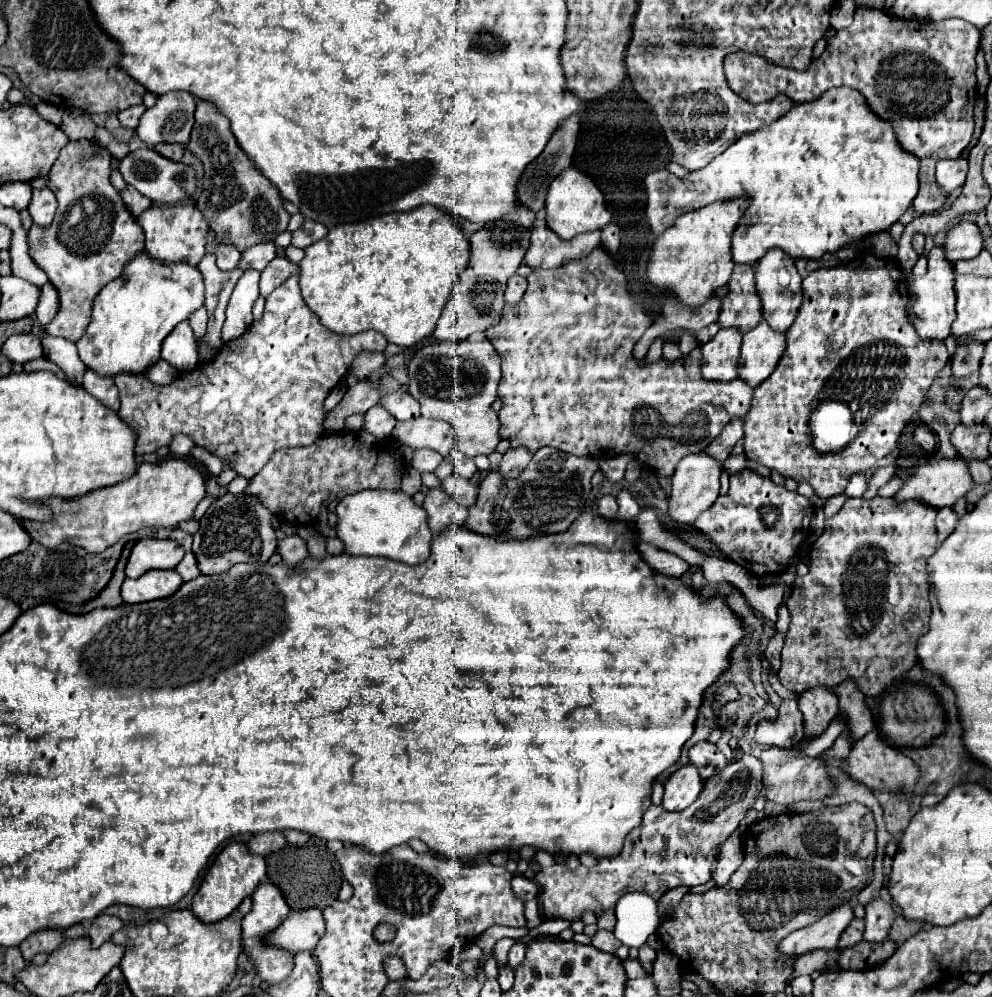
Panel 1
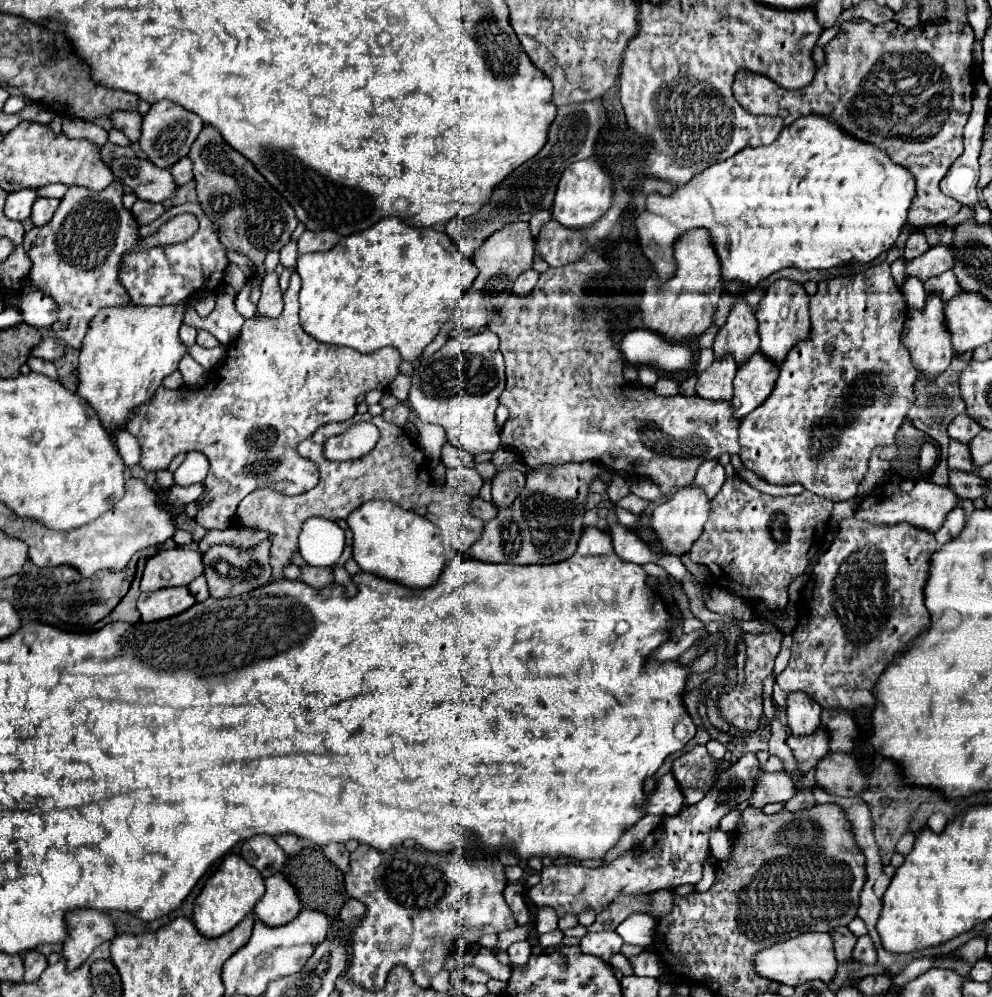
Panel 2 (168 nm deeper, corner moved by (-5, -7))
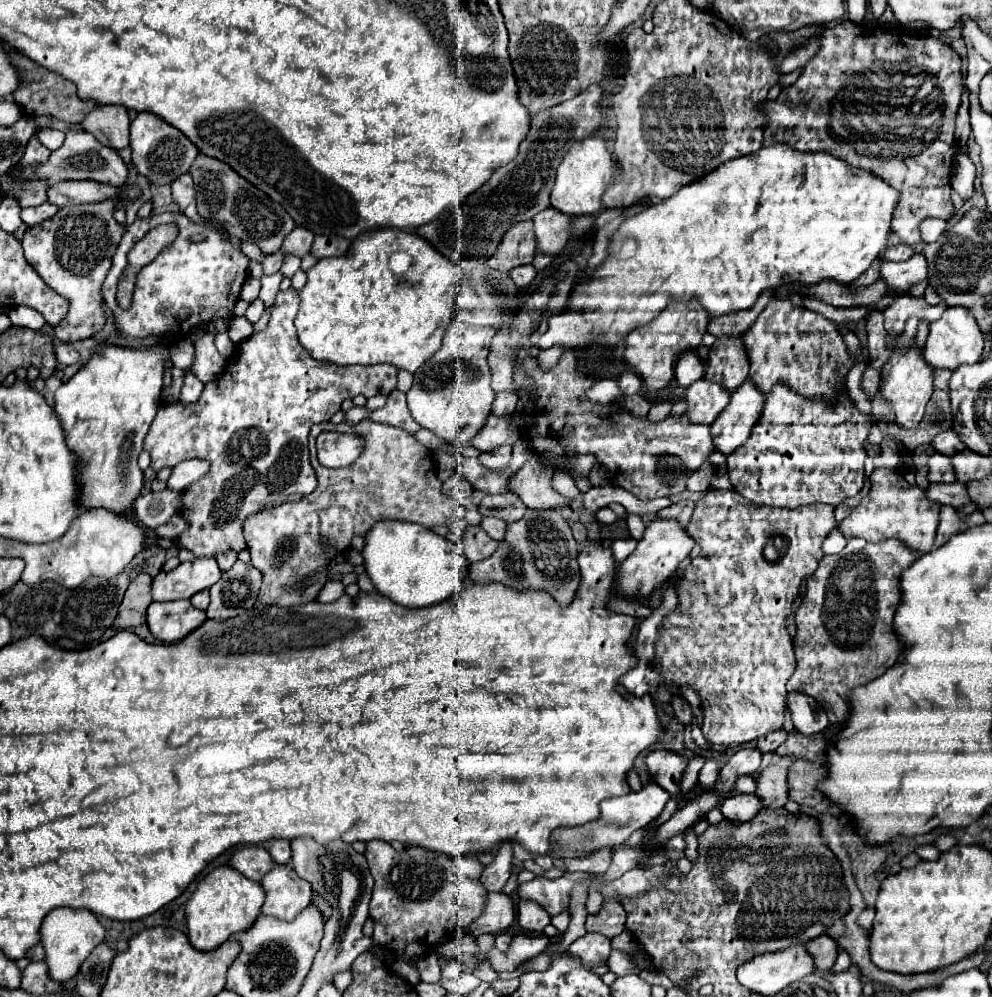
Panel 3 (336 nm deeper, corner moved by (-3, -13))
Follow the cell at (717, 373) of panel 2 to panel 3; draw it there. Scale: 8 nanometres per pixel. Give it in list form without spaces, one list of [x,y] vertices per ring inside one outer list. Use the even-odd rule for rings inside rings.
[[[705,378],[693,382],[687,388],[687,418],[691,424],[713,424],[721,410],[729,404],[727,390],[707,382]]]

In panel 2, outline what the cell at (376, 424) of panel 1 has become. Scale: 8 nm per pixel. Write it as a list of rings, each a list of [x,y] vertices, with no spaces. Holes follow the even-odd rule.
[[[401,404],[401,406],[391,408],[391,410],[383,410],[383,418],[385,418],[389,424],[395,424],[395,426],[399,426],[399,428],[405,428],[407,416],[409,416],[409,406],[407,406],[407,404]]]

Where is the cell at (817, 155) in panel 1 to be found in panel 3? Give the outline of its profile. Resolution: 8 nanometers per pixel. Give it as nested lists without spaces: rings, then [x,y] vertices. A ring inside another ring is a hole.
[[[763,146],[755,154],[747,154],[743,158],[723,162],[711,174],[691,182],[691,186],[683,186],[683,190],[679,190],[675,196],[659,204],[651,204],[645,210],[627,218],[613,236],[637,236],[637,238],[611,238],[609,248],[607,248],[607,258],[589,276],[585,276],[579,284],[573,286],[563,312],[557,316],[549,316],[547,332],[539,338],[537,348],[547,350],[551,346],[561,346],[563,350],[581,350],[587,346],[603,346],[603,348],[619,346],[621,340],[633,328],[651,322],[671,300],[689,302],[691,298],[697,298],[703,310],[711,318],[717,318],[717,316],[725,316],[725,314],[739,312],[739,310],[751,310],[757,298],[761,296],[761,292],[779,288],[785,282],[799,282],[805,286],[813,286],[813,284],[819,284],[821,280],[835,280],[839,284],[849,284],[871,266],[871,262],[881,254],[881,250],[887,248],[887,238],[891,232],[891,218],[895,210],[895,198],[897,194],[895,190],[891,190],[891,186],[887,186],[885,182],[879,182],[877,178],[871,178],[867,170],[847,166],[847,162],[839,162],[839,158],[831,158],[829,154],[799,154],[797,150],[791,150],[789,146]]]

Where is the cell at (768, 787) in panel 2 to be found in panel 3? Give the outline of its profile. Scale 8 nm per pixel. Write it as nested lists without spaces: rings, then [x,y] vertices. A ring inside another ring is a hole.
[[[741,794],[741,796],[727,798],[719,810],[731,822],[747,822],[747,820],[755,818],[755,814],[761,810],[761,806],[759,806],[759,798],[755,798],[755,794]]]

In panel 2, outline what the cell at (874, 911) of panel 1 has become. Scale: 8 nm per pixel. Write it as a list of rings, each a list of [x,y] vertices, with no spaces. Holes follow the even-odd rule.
[[[861,936],[857,940],[857,946],[853,950],[853,958],[859,960],[859,962],[865,962],[865,964],[875,964],[877,962],[877,950],[875,950],[875,944],[869,936]]]

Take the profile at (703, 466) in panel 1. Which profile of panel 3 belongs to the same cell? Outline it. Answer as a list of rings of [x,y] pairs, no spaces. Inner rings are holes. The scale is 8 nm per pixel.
[[[653,520],[637,548],[619,564],[615,576],[615,590],[625,598],[649,600],[659,584],[669,580],[677,570],[679,562],[689,556],[695,540],[675,520]]]

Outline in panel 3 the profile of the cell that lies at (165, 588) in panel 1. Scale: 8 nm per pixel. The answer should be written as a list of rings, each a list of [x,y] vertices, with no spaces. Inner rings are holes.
[[[189,600],[153,602],[147,610],[147,624],[155,638],[163,642],[181,642],[203,624],[205,612],[191,606]]]

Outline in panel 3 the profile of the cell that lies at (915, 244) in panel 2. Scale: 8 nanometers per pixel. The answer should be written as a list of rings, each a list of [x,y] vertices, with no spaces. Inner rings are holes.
[[[897,244],[897,246],[887,246],[881,254],[881,260],[907,260],[913,256],[913,250],[907,244]]]

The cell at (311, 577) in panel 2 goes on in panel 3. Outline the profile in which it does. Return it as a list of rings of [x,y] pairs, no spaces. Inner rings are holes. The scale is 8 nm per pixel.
[[[331,580],[327,586],[325,586],[325,590],[321,590],[321,594],[319,594],[319,602],[335,602],[335,600],[339,600],[341,596],[345,594],[345,586],[339,582],[339,580]]]

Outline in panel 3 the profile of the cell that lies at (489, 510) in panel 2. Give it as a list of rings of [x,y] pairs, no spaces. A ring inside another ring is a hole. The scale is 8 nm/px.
[[[483,518],[481,520],[481,528],[489,534],[489,538],[493,538],[497,542],[503,542],[507,524],[503,520],[499,520],[499,518]]]

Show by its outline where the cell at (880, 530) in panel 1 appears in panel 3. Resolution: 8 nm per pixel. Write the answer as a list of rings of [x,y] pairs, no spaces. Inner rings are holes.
[[[851,538],[847,546],[833,556],[825,556],[819,564],[819,570],[807,580],[807,590],[797,610],[797,634],[795,634],[795,658],[797,668],[793,676],[787,680],[789,692],[803,692],[819,702],[827,712],[829,724],[843,724],[849,718],[849,704],[847,698],[853,688],[863,686],[877,676],[881,676],[889,666],[895,664],[901,642],[893,634],[893,616],[899,606],[899,578],[901,572],[907,570],[919,554],[907,550],[903,542],[883,540],[883,542],[863,542],[861,538]]]

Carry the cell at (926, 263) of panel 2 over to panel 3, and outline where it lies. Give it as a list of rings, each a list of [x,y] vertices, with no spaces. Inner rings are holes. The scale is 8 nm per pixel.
[[[913,254],[905,262],[887,262],[883,260],[879,266],[879,276],[885,280],[887,288],[897,292],[907,292],[913,284],[927,278],[927,262],[921,254]]]

